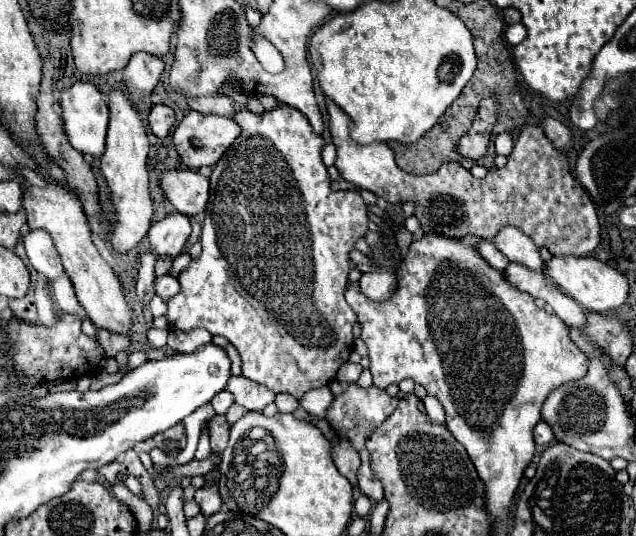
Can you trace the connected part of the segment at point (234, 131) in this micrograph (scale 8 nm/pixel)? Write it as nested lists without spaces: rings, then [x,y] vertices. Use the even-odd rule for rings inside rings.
[[[189,111],[183,121],[177,125],[175,133],[173,133],[173,143],[177,147],[177,153],[181,157],[181,161],[189,167],[189,169],[199,169],[203,165],[213,167],[223,153],[231,147],[231,143],[239,137],[239,125],[235,123],[233,117],[225,117],[225,115],[203,115],[199,111]]]

